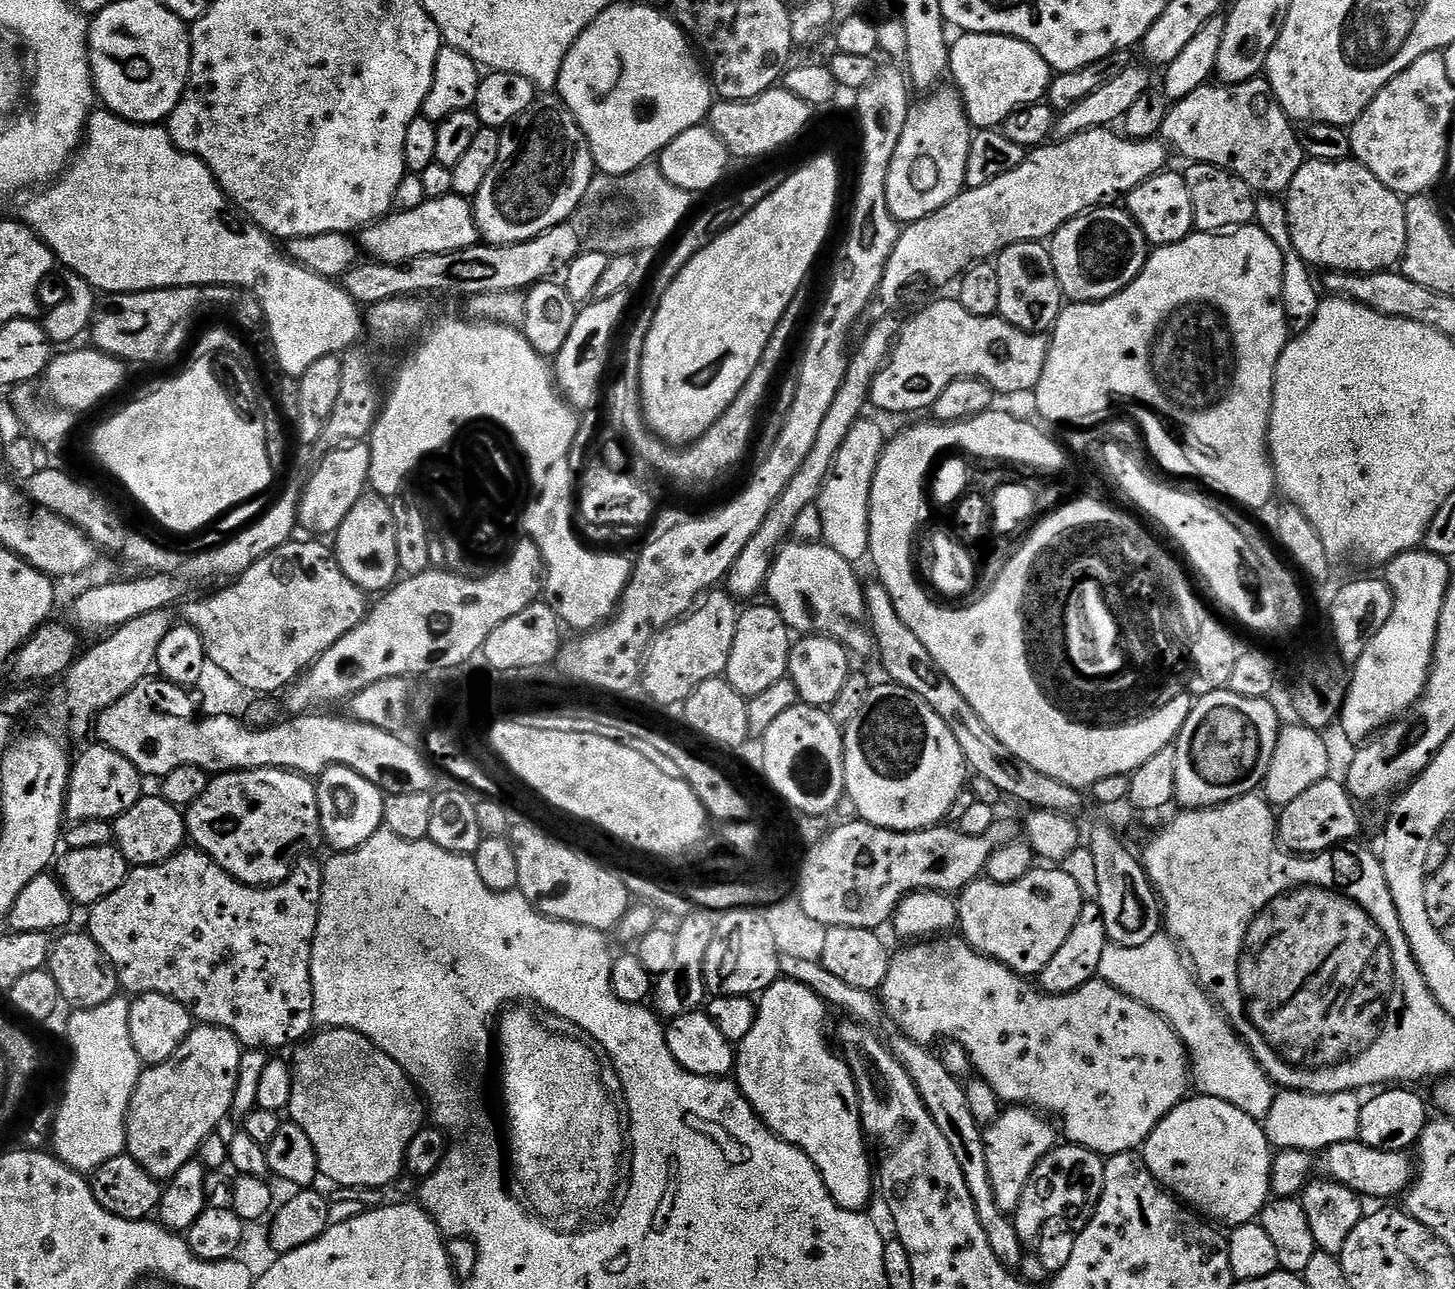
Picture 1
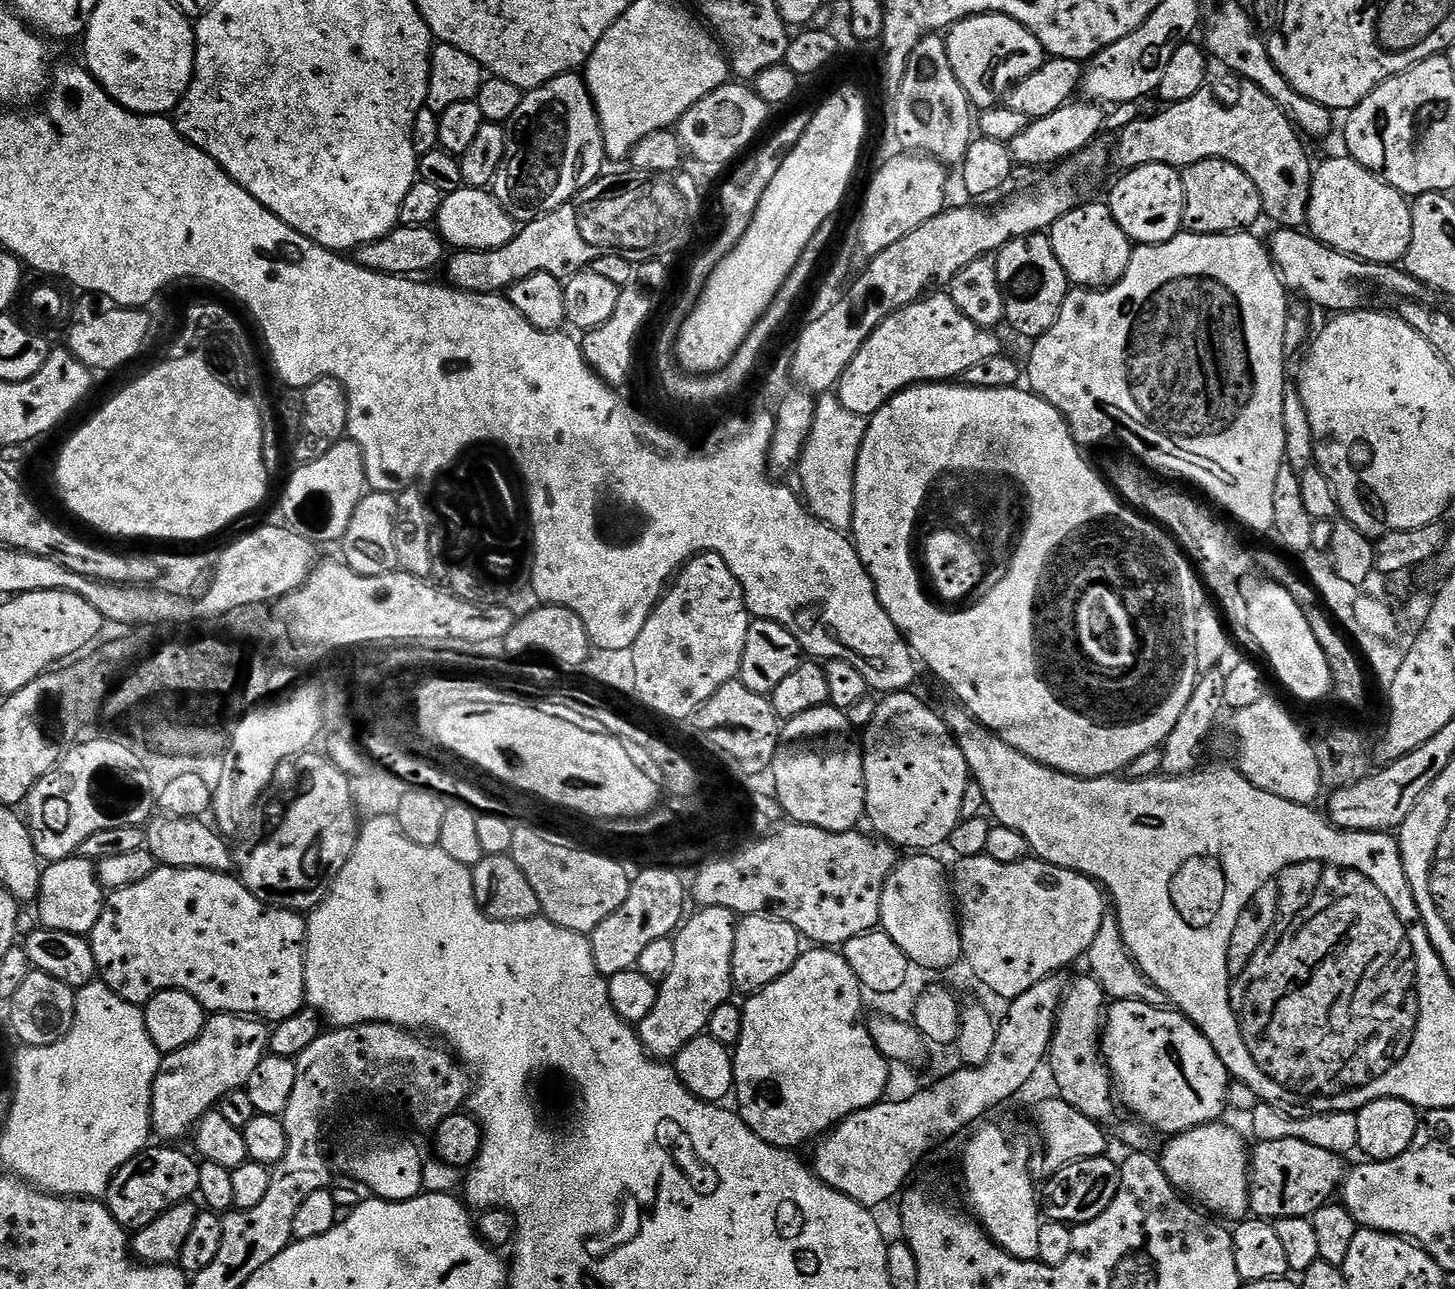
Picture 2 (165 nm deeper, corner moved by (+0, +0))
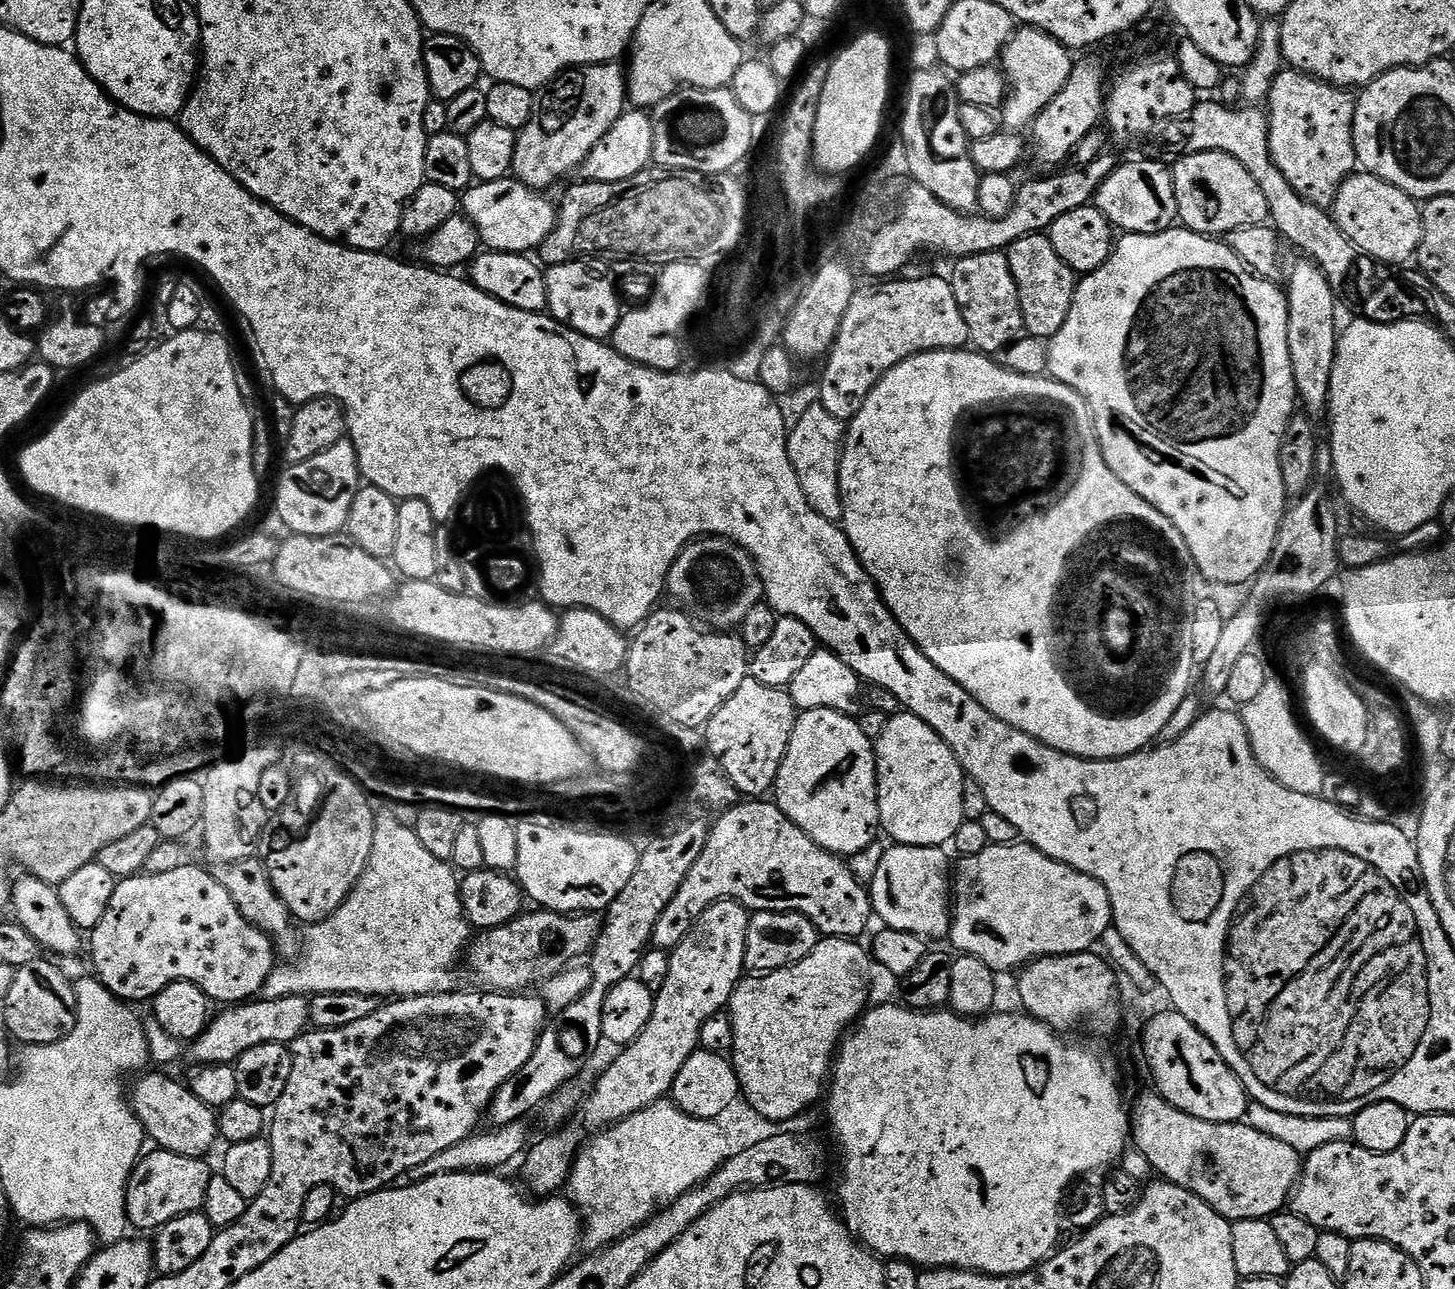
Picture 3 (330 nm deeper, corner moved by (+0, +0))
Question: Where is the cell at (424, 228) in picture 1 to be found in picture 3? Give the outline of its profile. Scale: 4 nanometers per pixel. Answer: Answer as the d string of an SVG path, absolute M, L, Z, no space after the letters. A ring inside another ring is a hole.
M515 178L502 180L485 180L473 183L462 196L462 212L478 230L481 245L493 252L515 252L517 254L532 254L546 242L546 238L554 230L558 208L555 203L547 200L543 191L527 188L522 181Z

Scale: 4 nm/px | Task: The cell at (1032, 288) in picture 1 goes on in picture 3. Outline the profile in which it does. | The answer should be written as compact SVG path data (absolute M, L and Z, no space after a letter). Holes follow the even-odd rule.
M1044 234L1018 238L1018 242L1006 250L1006 255L1020 294L1024 332L1029 337L1047 341L1058 334L1058 330L1062 330L1062 322L1066 322L1066 314L1070 312L1076 293L1077 273L1058 258L1058 250L1054 250L1051 240Z

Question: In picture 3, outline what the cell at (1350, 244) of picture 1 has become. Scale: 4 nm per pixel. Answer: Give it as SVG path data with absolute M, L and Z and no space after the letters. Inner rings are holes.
M1353 174L1342 182L1330 215L1336 225L1354 242L1365 256L1384 266L1411 261L1420 248L1422 238L1422 208L1402 190L1382 182L1377 176Z

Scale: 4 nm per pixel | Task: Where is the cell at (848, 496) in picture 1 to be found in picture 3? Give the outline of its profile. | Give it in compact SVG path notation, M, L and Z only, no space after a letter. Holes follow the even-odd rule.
M812 402L796 424L793 423L788 434L790 462L794 466L794 474L798 474L798 482L802 482L802 494L806 494L814 511L833 522L844 518L840 497L840 454L845 434L845 423L834 418L819 402Z

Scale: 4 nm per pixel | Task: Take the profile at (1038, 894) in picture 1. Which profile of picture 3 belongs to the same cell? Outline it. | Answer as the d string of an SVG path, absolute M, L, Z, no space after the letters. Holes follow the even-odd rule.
M1027 842L989 844L982 854L963 857L959 862L954 868L950 941L957 953L986 962L994 973L1015 973L1043 956L1091 952L1113 927L1110 894L1102 882L1042 854Z

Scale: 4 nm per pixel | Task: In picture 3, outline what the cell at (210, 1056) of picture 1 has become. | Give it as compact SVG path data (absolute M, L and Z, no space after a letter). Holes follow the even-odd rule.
M293 994L290 997L265 1000L263 998L255 999L253 1002L237 1004L234 1007L225 1009L220 1017L213 1019L205 1032L191 1045L192 1056L197 1061L197 1065L206 1064L230 1064L235 1065L237 1058L246 1054L246 1050L254 1050L254 1046L263 1044L286 1044L291 1045L293 1040L304 1035L310 1024L310 1004L303 996Z

